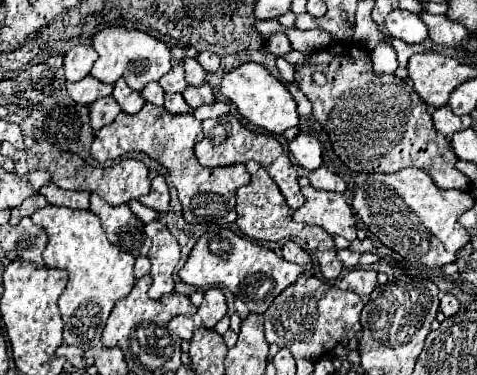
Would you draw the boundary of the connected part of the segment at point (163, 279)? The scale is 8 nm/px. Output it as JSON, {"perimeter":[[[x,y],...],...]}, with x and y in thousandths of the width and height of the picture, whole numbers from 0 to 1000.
{"perimeter":[[[321,587],[304,603],[304,624],[317,635],[317,741],[321,757],[312,768],[312,795],[342,800],[346,784],[363,779],[363,720],[375,704],[375,645],[358,629],[346,597]]]}

